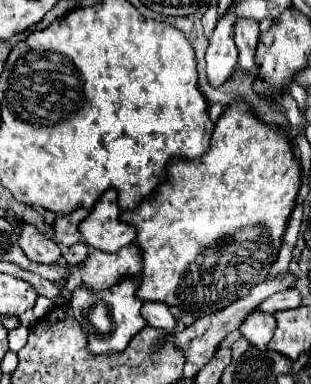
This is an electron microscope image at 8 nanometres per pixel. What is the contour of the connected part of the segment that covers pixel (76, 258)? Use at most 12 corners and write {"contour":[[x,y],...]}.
{"contour":[[86,242],[66,248],[62,256],[68,266],[84,262],[90,248]]}

